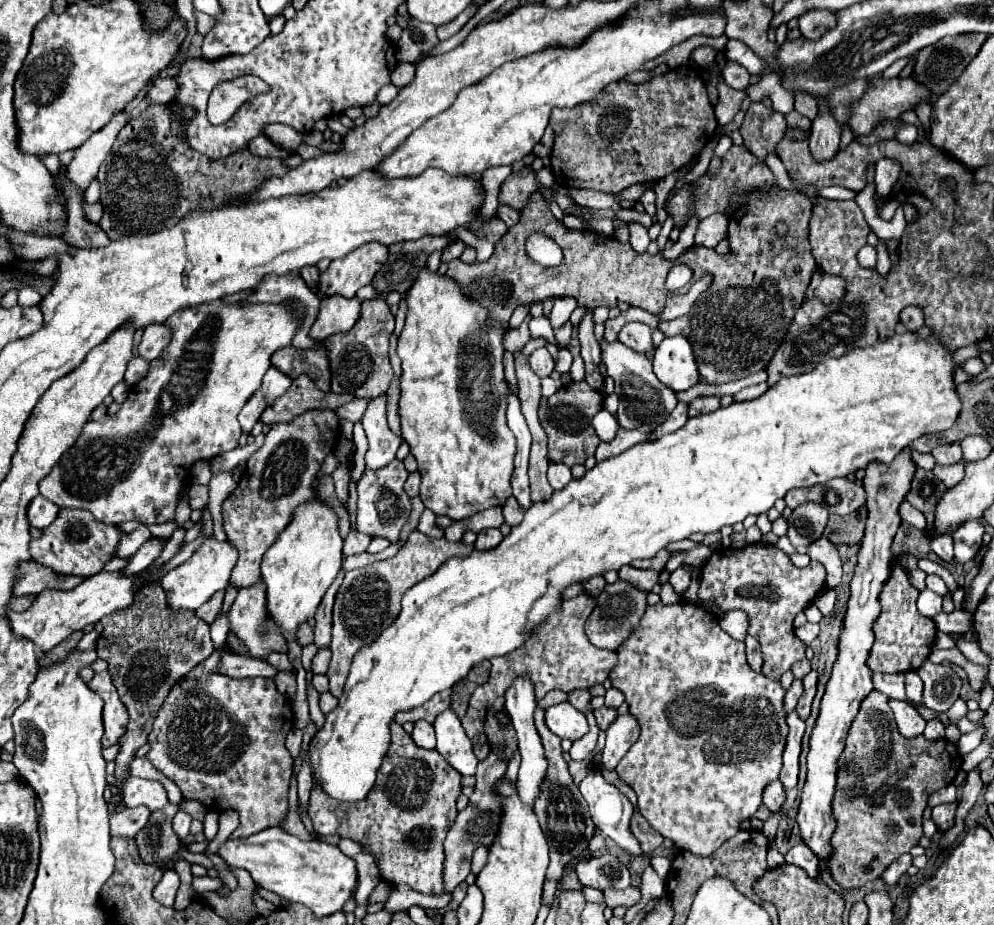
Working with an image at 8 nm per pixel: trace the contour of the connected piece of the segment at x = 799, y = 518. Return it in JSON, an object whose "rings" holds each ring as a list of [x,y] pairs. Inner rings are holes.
{"rings":[[[817,503],[799,505],[789,517],[787,537],[789,537],[791,545],[797,547],[799,551],[803,551],[813,541],[817,541],[823,535],[827,517],[829,517],[829,511]]]}

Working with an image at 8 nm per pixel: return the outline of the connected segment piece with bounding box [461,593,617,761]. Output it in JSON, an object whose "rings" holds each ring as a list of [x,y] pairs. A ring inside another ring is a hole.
{"rings":[[[583,593],[575,599],[563,601],[563,613],[557,613],[549,617],[537,631],[535,635],[519,649],[513,653],[507,653],[503,657],[493,657],[491,659],[491,675],[489,681],[483,687],[477,687],[475,693],[471,695],[467,714],[461,723],[468,737],[474,745],[487,744],[491,749],[495,749],[505,761],[513,759],[513,755],[519,751],[517,737],[515,737],[515,727],[511,721],[501,723],[497,719],[499,713],[505,711],[505,693],[507,687],[513,685],[513,681],[521,675],[527,675],[531,683],[535,685],[535,697],[541,701],[545,693],[551,689],[561,689],[561,691],[573,691],[573,689],[589,689],[597,683],[603,683],[609,677],[609,669],[613,669],[617,661],[615,651],[599,649],[591,645],[587,639],[583,625],[587,617],[591,615],[591,609],[595,609],[595,597]]]}

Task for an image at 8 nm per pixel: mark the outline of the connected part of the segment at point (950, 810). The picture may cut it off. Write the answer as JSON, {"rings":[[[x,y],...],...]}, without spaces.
{"rings":[[[957,801],[955,803],[943,803],[933,807],[933,821],[941,831],[947,831],[955,823],[955,811],[957,811]]]}

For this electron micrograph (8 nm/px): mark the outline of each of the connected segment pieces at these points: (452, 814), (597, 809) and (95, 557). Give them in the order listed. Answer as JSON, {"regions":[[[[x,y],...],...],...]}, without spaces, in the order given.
{"regions":[[[[391,723],[391,747],[383,759],[383,765],[377,773],[377,783],[367,795],[365,801],[349,805],[339,803],[323,793],[323,789],[315,783],[311,791],[311,803],[309,803],[309,817],[313,821],[313,827],[319,835],[339,835],[349,837],[353,841],[363,843],[365,851],[371,851],[379,857],[381,865],[381,877],[387,883],[395,885],[409,885],[413,891],[419,891],[423,895],[443,895],[443,841],[447,835],[447,829],[453,825],[457,817],[457,797],[461,795],[461,773],[455,773],[447,761],[439,755],[431,755],[431,749],[419,749],[415,741],[411,741],[411,735],[403,731],[399,723]]],[[[593,769],[579,785],[579,791],[581,795],[585,797],[585,801],[589,803],[589,813],[591,813],[591,819],[595,823],[595,827],[599,827],[603,831],[603,835],[607,835],[609,839],[613,839],[617,845],[621,845],[625,851],[633,853],[633,855],[641,855],[641,845],[639,841],[635,839],[635,835],[631,833],[631,817],[633,817],[633,803],[615,787],[615,785],[609,785],[603,775]]],[[[61,509],[57,519],[43,529],[43,535],[39,539],[31,539],[29,547],[31,557],[35,557],[41,565],[51,567],[55,573],[91,577],[103,571],[105,563],[117,557],[117,545],[123,535],[125,533],[119,525],[103,525],[83,509]]]]}

